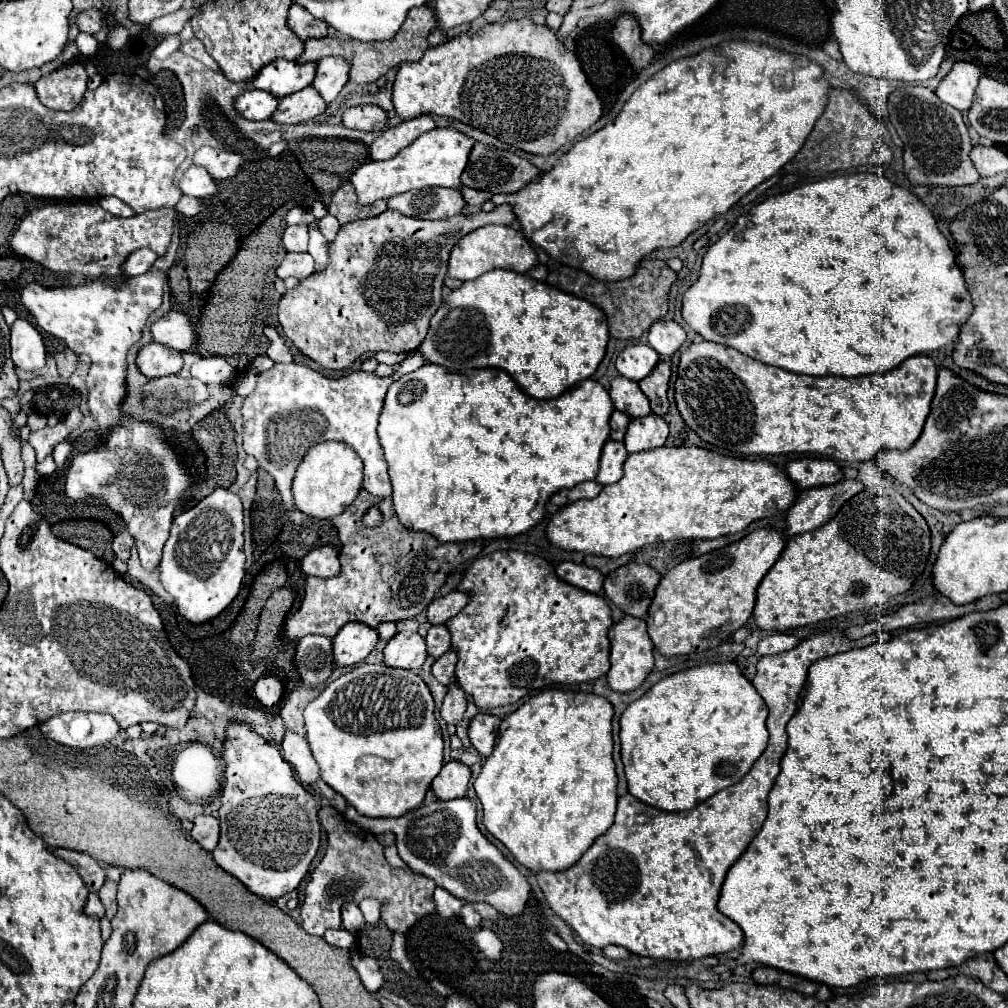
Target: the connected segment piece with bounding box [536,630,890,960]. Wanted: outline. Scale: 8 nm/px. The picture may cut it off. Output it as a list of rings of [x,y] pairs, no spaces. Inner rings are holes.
[[[826,630],[802,640],[796,648],[762,656],[758,660],[758,672],[752,680],[758,694],[764,698],[770,716],[768,716],[768,732],[770,742],[764,754],[754,762],[750,772],[732,788],[718,792],[708,802],[698,804],[692,810],[684,812],[662,812],[640,802],[632,794],[624,794],[618,798],[618,810],[614,824],[598,836],[598,840],[584,852],[584,856],[568,870],[562,872],[536,872],[536,880],[540,890],[544,892],[546,904],[554,914],[558,914],[580,940],[594,948],[606,948],[610,944],[618,944],[628,948],[638,956],[662,958],[662,960],[696,960],[704,956],[726,954],[734,948],[740,948],[744,942],[744,934],[736,922],[720,914],[716,908],[722,882],[730,866],[746,852],[750,840],[758,834],[766,820],[766,800],[768,792],[774,786],[774,780],[780,772],[780,760],[786,752],[786,724],[798,710],[798,698],[808,678],[808,668],[826,656],[848,652],[852,648],[870,646],[872,642],[890,640],[888,632],[876,632],[864,636],[860,640],[850,640],[840,630]]]

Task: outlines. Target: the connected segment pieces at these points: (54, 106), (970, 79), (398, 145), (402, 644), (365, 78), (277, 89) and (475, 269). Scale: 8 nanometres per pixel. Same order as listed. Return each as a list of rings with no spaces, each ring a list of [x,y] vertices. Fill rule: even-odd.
[[[78,62],[58,68],[46,76],[42,76],[34,88],[38,98],[50,110],[74,110],[86,92],[88,74],[86,68]]]
[[[956,62],[948,76],[936,88],[936,96],[942,102],[964,112],[974,100],[974,92],[982,74],[982,68],[972,62]]]
[[[418,116],[418,118],[406,120],[398,126],[392,126],[374,140],[374,144],[370,146],[370,156],[372,156],[372,160],[390,160],[400,150],[410,146],[420,134],[424,134],[432,128],[436,128],[432,116]]]
[[[398,632],[384,648],[384,664],[390,668],[418,670],[426,660],[426,644],[418,632]]]
[[[420,6],[420,8],[412,8],[412,12],[408,12],[406,22],[402,24],[402,28],[396,32],[394,38],[384,40],[384,42],[360,42],[354,40],[354,82],[356,84],[368,84],[368,82],[376,82],[380,76],[384,76],[390,68],[398,66],[400,62],[414,62],[420,60],[428,48],[428,34],[436,28],[436,18],[430,6]]]
[[[274,60],[266,64],[254,78],[252,86],[272,96],[284,98],[312,84],[316,64],[296,64],[290,60]]]
[[[482,226],[458,240],[458,244],[450,254],[448,276],[464,282],[464,280],[474,280],[494,268],[506,268],[524,274],[536,264],[538,264],[538,254],[534,252],[532,244],[522,236],[522,232],[510,226]]]

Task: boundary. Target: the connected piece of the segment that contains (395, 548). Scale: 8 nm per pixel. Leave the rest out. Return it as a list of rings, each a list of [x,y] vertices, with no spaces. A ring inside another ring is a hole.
[[[368,490],[360,492],[352,508],[332,518],[332,524],[338,528],[338,538],[342,542],[342,570],[338,576],[328,580],[308,578],[300,608],[294,612],[294,616],[286,618],[282,628],[282,638],[288,642],[308,634],[334,638],[338,630],[352,620],[376,628],[382,622],[414,618],[426,610],[454,568],[466,560],[474,560],[482,552],[482,540],[442,544],[428,532],[402,526],[396,512],[392,510],[392,500],[382,498],[376,502],[376,496],[372,496]],[[376,504],[384,514],[384,522],[378,530],[366,530],[366,526],[360,522],[362,514],[368,506]]]

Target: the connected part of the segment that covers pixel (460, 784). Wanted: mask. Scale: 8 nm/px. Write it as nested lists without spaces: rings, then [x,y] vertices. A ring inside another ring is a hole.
[[[450,760],[432,780],[432,790],[440,800],[464,798],[468,782],[470,782],[470,768],[458,760]]]

